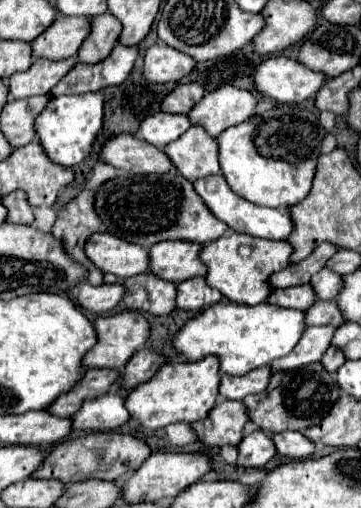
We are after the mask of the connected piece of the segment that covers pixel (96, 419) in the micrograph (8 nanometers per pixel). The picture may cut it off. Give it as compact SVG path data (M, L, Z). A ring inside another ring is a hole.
M109 392L97 400L87 400L83 408L73 416L73 428L107 432L121 428L129 420L131 414L125 408L125 398L121 398L117 392Z

